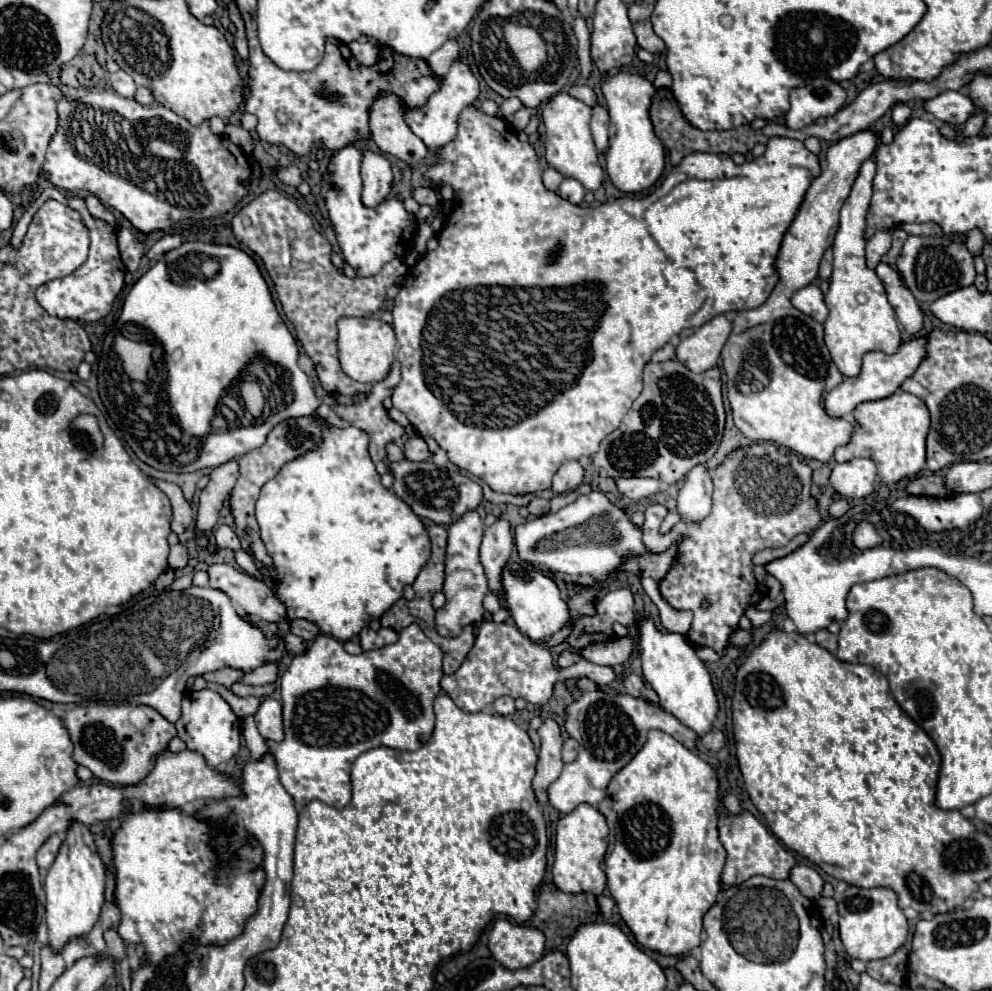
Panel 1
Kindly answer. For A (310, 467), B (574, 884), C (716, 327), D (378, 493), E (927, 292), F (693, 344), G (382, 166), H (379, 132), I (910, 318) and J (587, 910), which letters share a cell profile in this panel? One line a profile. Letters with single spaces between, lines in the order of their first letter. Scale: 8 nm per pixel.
A D
B
C F
E
G
H
I
J

